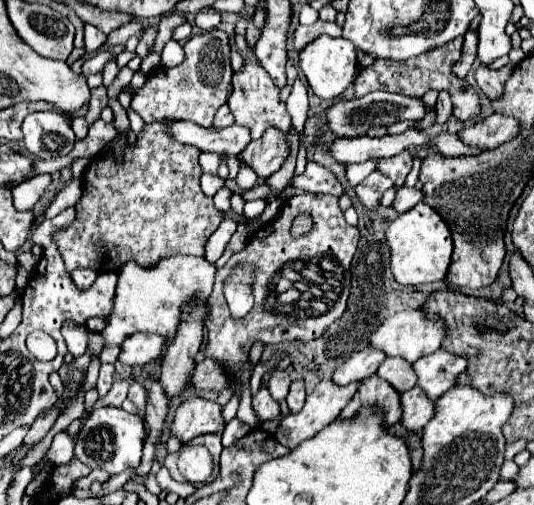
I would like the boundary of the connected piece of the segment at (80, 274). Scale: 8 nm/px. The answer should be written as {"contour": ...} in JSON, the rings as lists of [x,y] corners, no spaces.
{"contour":[[[74,269],[72,271],[72,279],[80,289],[88,289],[96,277],[98,277],[98,273],[94,273],[92,269],[90,271],[88,269]]]}

